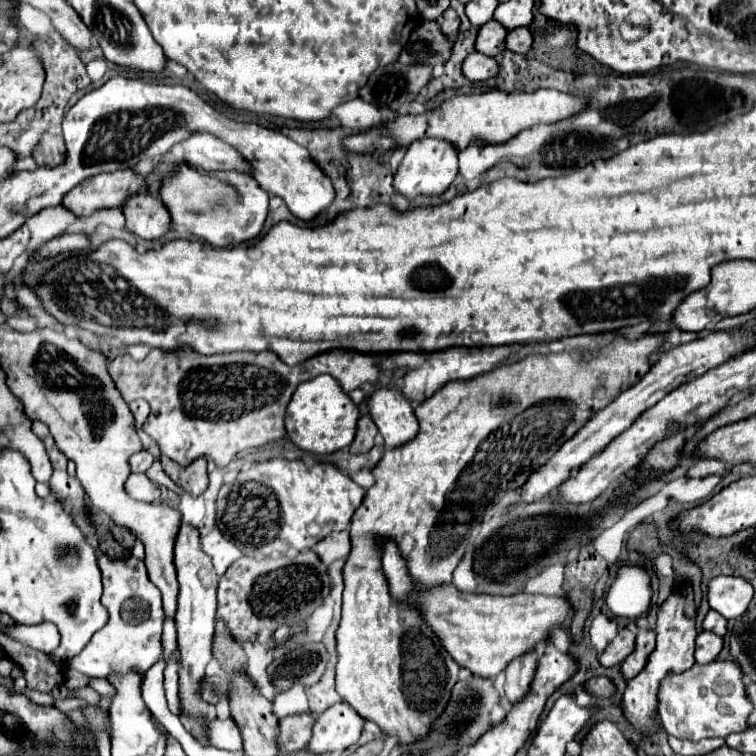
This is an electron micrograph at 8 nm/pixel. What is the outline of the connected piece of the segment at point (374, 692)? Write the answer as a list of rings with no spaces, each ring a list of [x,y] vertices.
[[[650,334],[638,340],[620,338],[606,348],[592,352],[590,362],[586,362],[586,352],[578,350],[564,350],[550,356],[526,356],[520,362],[498,366],[494,372],[476,376],[474,380],[446,384],[442,392],[436,392],[418,406],[418,436],[402,448],[384,452],[382,460],[372,470],[376,482],[366,492],[350,524],[352,552],[342,570],[346,588],[342,620],[336,630],[336,690],[362,718],[378,724],[388,736],[400,736],[402,744],[410,744],[410,740],[428,732],[434,716],[442,714],[460,668],[454,658],[446,654],[446,648],[426,624],[418,606],[390,596],[388,580],[382,570],[382,544],[386,538],[398,544],[416,586],[430,588],[450,584],[452,572],[464,554],[468,530],[484,518],[486,508],[494,506],[506,492],[522,486],[528,476],[570,440],[596,410],[604,408],[622,390],[636,384],[648,372],[648,358],[658,344],[660,336]]]

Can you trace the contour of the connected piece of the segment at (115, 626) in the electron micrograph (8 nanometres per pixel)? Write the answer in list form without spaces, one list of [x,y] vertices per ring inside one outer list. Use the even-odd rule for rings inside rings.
[[[98,550],[98,566],[102,572],[104,594],[102,604],[110,612],[108,624],[98,630],[88,646],[82,650],[82,656],[74,656],[70,666],[88,676],[108,676],[112,670],[142,670],[146,672],[152,664],[162,658],[162,626],[164,626],[164,612],[158,588],[150,582],[146,574],[144,560],[134,556],[124,558],[110,558]],[[128,600],[140,600],[140,616],[130,616],[126,612]]]

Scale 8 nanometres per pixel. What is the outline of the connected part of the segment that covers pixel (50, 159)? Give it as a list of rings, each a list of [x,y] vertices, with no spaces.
[[[52,134],[42,136],[42,140],[36,146],[32,156],[34,156],[38,166],[48,166],[48,168],[60,166],[64,162],[64,158],[66,158],[64,138],[62,136],[52,136]]]

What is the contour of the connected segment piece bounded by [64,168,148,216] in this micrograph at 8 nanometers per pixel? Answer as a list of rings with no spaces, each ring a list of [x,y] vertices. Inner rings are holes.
[[[124,168],[84,180],[64,196],[64,204],[76,216],[92,216],[100,208],[122,206],[128,196],[140,194],[144,190],[148,190],[146,178],[130,168]]]

